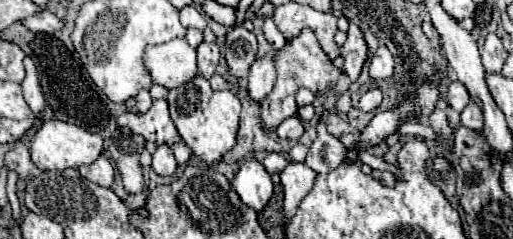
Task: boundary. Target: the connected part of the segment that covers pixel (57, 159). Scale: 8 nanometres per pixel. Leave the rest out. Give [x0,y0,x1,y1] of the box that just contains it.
[31,119,103,169]

